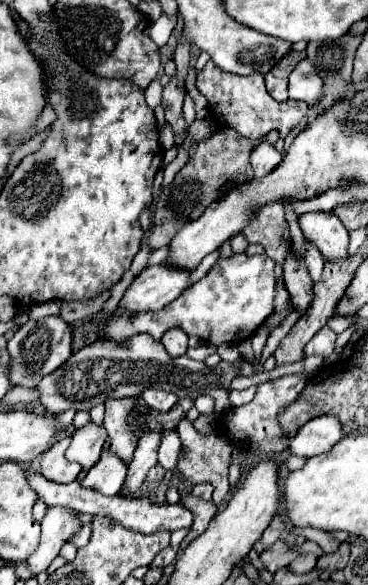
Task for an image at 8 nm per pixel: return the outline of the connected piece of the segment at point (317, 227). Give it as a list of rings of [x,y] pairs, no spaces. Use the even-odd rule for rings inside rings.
[[[303,213],[299,227],[309,243],[313,243],[329,261],[345,259],[349,231],[333,213]]]

